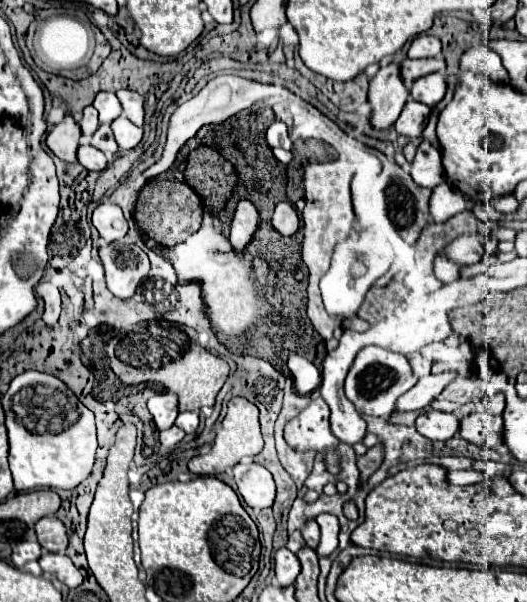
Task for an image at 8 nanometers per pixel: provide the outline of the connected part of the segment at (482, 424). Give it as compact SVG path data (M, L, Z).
M475 411L471 415L465 415L461 417L461 423L459 423L459 435L465 441L487 449L495 449L503 445L501 433L503 433L503 419L493 417L487 411Z

